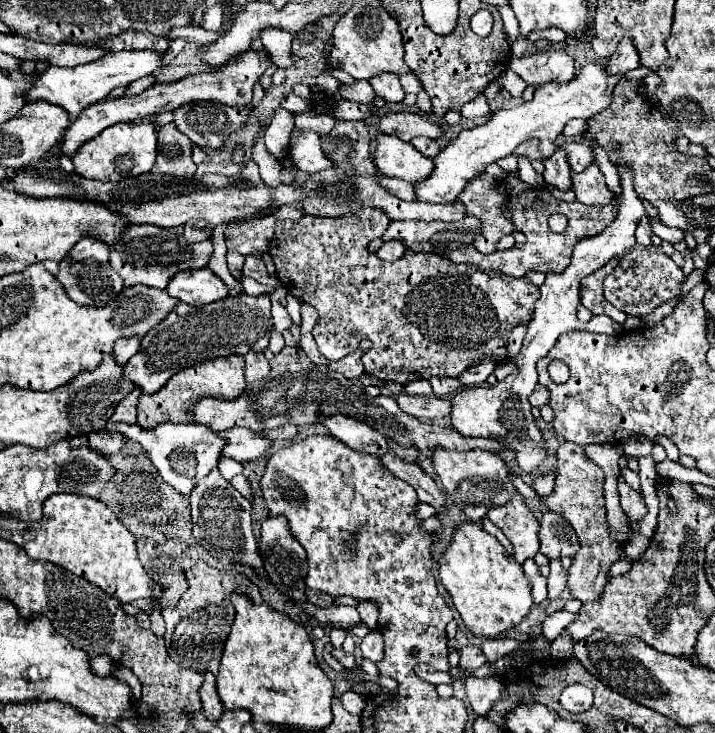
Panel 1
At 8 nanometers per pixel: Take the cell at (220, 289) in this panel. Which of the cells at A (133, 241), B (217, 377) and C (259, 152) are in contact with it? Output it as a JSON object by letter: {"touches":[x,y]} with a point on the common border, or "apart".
{"A":{"touches":[184,270]},"B":"apart","C":"apart"}

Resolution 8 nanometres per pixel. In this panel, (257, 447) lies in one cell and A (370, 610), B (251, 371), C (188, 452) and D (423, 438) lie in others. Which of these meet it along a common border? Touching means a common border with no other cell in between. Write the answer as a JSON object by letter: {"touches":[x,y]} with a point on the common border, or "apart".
{"A":"apart","B":"apart","C":{"touches":[225,444]},"D":{"touches":[242,426]}}

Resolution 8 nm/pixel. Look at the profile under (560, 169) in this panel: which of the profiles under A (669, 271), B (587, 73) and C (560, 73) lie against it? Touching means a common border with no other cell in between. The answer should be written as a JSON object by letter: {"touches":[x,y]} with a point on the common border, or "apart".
{"A":"apart","B":{"touches":[550,155]},"C":"apart"}

